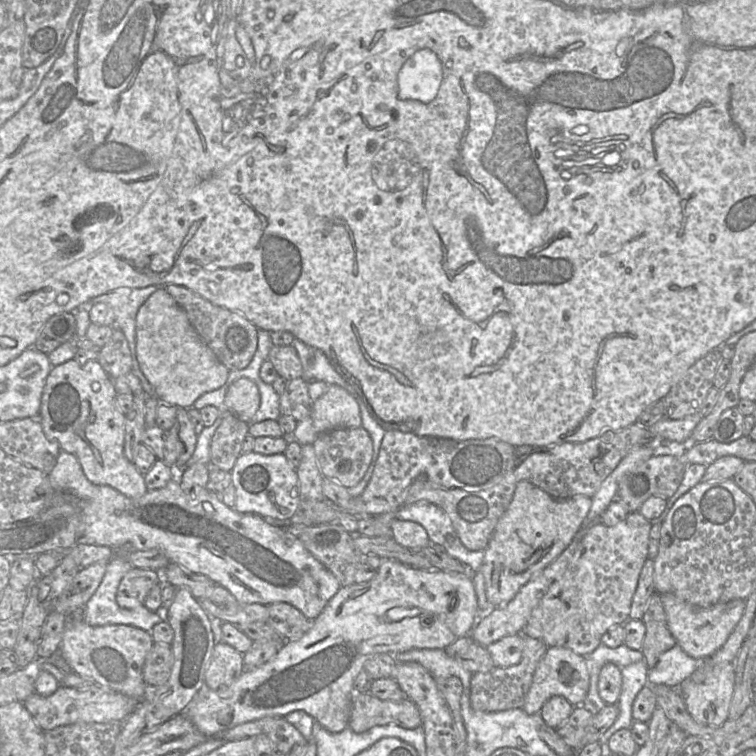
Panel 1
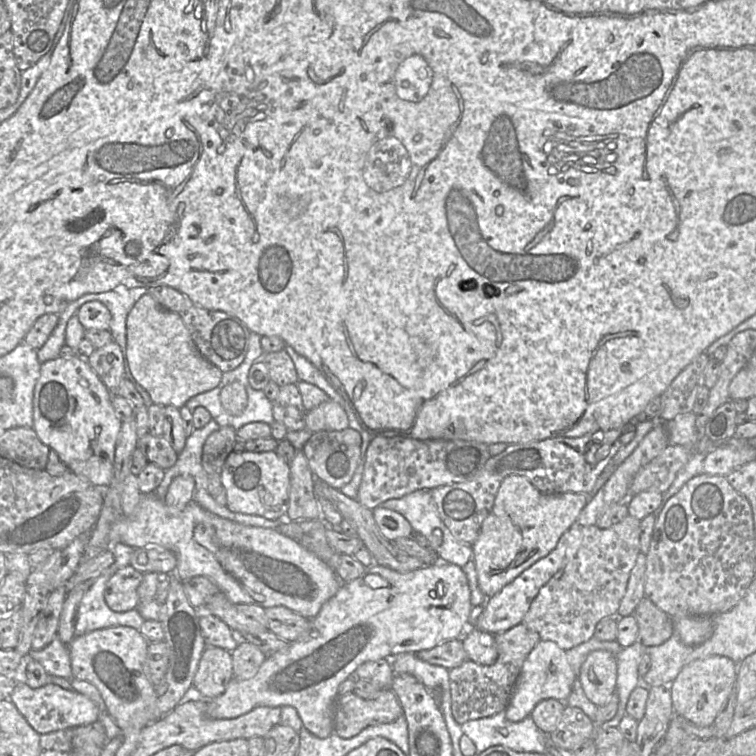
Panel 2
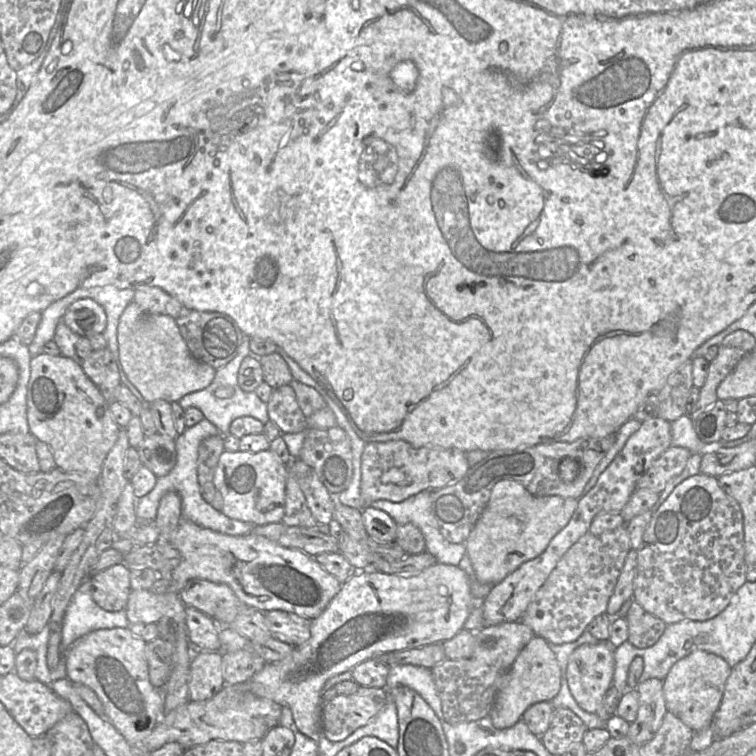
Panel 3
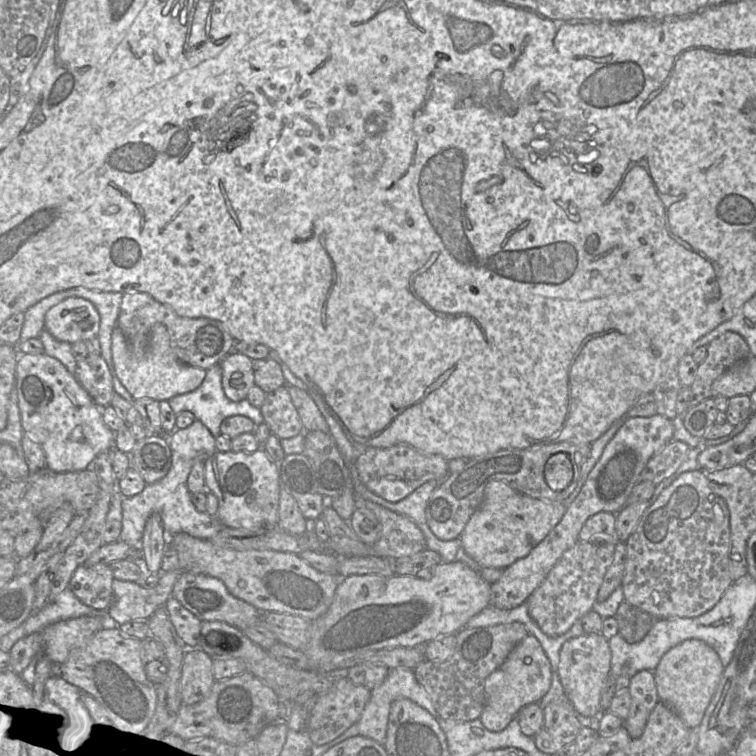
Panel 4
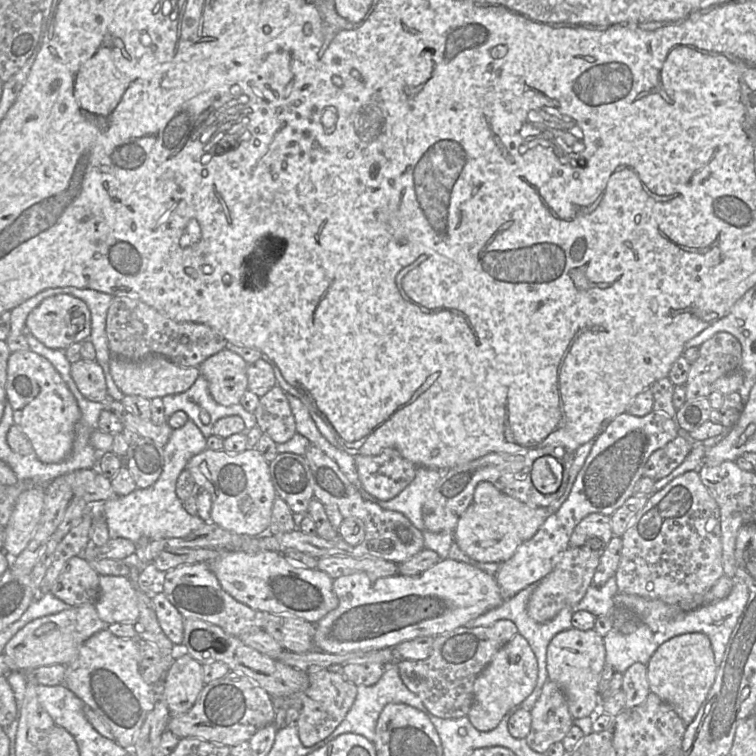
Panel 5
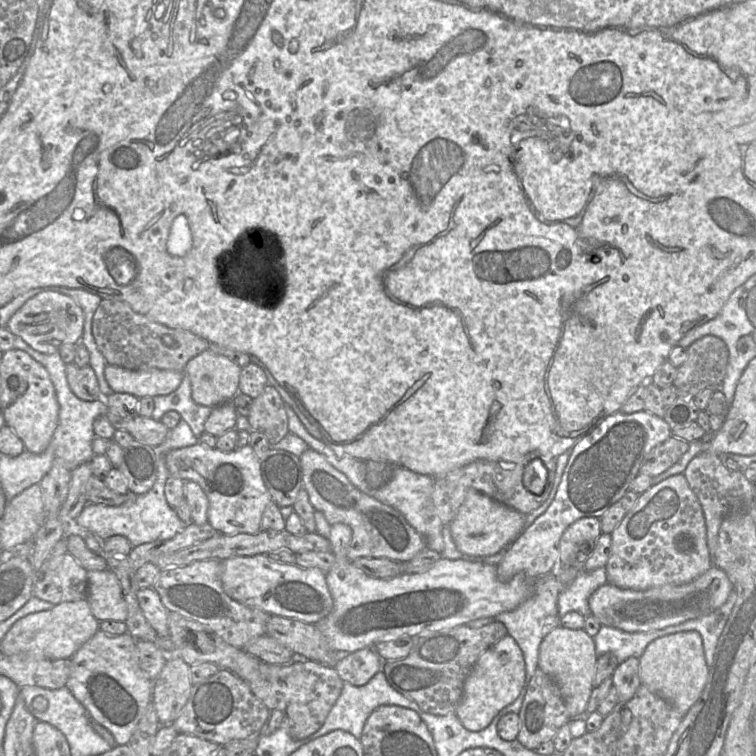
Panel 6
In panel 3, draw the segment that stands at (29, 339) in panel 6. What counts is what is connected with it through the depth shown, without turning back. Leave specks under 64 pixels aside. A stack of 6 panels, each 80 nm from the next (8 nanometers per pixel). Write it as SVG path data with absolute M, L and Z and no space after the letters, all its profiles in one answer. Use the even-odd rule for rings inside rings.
M82 298L68 306L61 321L81 337L89 337L103 333L107 324L107 316L103 307L96 301Z

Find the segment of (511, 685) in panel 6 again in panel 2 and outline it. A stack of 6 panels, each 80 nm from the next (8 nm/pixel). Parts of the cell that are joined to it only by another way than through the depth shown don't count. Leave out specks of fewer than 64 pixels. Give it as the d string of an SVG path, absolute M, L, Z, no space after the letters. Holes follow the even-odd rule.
M541 639L523 662L511 699L505 709L506 719L510 722L522 721L530 716L532 710L542 700L553 698L565 703L576 679L576 673L568 662L566 650L553 641Z

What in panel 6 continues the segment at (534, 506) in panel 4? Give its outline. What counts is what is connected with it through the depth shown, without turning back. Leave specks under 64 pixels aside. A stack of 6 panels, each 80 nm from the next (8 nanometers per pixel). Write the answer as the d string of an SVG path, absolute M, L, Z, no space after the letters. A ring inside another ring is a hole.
M469 490L448 526L459 551L470 556L490 556L507 548L516 539L526 527L526 517L477 490Z

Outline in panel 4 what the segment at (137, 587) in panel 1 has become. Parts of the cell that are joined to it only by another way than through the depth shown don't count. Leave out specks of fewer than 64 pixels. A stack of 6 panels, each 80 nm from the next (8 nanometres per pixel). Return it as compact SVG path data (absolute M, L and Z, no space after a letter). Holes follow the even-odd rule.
M109 564L80 565L68 589L85 605L106 611L113 601L113 571Z

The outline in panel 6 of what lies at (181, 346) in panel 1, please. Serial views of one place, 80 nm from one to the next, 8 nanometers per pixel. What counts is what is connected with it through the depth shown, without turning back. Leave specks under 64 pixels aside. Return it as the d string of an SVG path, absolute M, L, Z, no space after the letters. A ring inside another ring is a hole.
M110 364L106 365L104 375L114 393L132 394L138 398L170 394L184 378L183 371L158 368L130 370Z

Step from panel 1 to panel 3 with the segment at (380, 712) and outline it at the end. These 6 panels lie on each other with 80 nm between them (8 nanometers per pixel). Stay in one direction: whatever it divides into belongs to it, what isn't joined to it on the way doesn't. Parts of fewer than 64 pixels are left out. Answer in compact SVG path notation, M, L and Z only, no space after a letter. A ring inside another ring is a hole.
M360 686L351 695L337 695L326 701L321 712L322 735L332 742L342 741L356 729L368 724L384 707L388 693L384 688Z

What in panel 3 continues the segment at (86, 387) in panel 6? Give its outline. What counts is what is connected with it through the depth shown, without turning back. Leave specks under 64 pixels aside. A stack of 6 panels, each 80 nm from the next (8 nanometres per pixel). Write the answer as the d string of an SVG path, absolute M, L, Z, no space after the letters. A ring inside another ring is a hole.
M106 347L92 352L80 362L85 374L99 388L108 403L115 401L115 390L121 384L118 364Z

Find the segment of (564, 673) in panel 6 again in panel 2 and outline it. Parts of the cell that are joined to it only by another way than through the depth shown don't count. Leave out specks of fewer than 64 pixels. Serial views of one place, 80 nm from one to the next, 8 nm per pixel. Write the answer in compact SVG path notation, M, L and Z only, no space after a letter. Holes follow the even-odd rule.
M607 650L590 652L577 676L586 697L596 706L606 705L616 691L617 663Z

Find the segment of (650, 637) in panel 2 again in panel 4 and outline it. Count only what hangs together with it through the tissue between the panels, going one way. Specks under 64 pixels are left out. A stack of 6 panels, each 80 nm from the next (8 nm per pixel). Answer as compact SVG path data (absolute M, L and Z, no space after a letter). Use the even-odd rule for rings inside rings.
M625 601L618 607L614 618L618 623L619 634L628 643L638 643L643 640L656 620L659 620Z

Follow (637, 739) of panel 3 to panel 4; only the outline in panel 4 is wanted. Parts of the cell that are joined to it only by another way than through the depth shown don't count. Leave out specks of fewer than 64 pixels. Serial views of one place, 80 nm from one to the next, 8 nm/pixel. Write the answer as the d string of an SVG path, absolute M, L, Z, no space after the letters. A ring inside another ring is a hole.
M641 670L635 673L630 678L628 691L631 695L631 704L624 726L630 737L639 738L650 713L660 701L653 672Z

